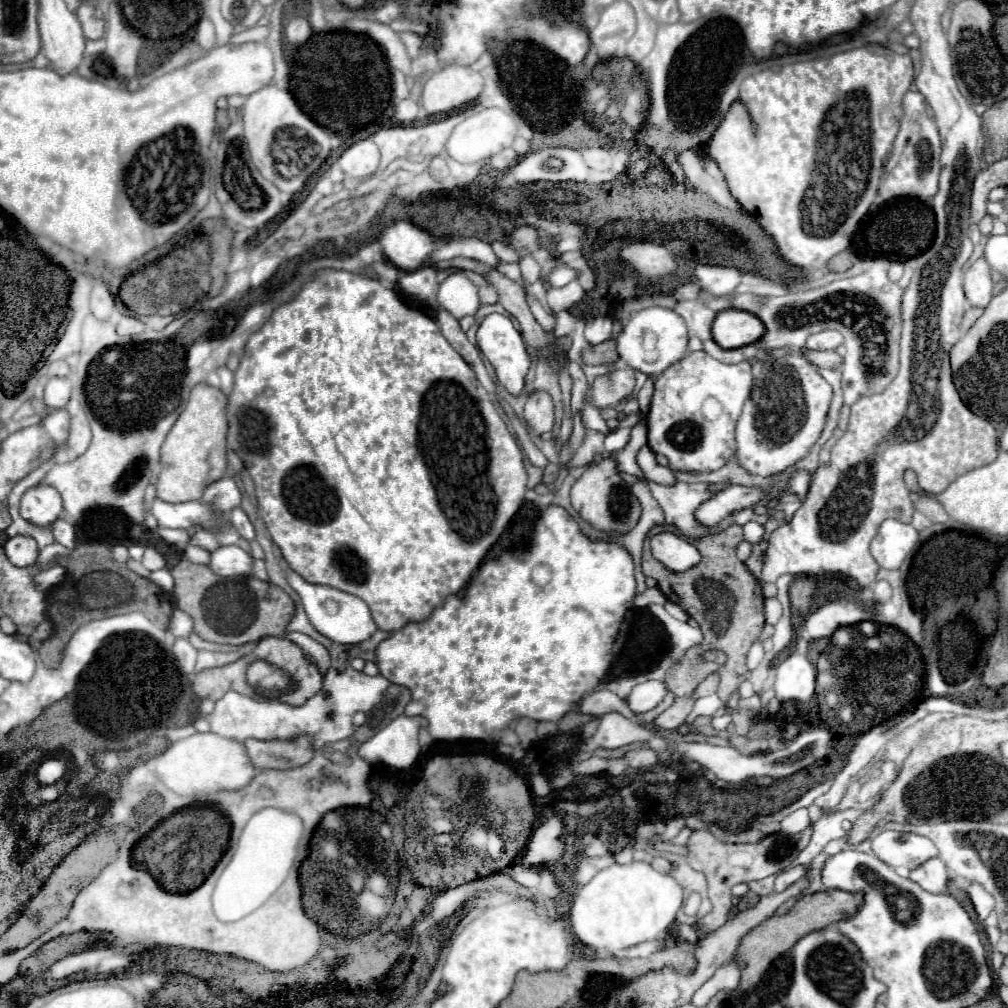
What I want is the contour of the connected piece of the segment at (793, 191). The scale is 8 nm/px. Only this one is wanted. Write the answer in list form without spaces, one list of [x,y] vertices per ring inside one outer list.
[[[865,44],[829,58],[787,64],[779,72],[763,70],[743,80],[741,102],[749,112],[741,102],[731,106],[709,142],[709,154],[723,172],[733,198],[773,236],[787,264],[825,268],[835,254],[849,246],[857,224],[869,212],[877,196],[879,178],[903,116],[901,100],[911,82],[911,58],[879,44]]]

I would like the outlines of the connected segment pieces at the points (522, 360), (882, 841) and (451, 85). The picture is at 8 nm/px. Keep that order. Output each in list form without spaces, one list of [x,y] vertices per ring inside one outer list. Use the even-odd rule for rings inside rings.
[[[501,314],[485,316],[485,320],[481,322],[481,326],[477,330],[477,344],[479,344],[479,350],[485,354],[485,358],[493,364],[497,378],[507,388],[507,392],[519,394],[523,390],[525,374],[529,370],[529,354],[525,350],[521,334],[515,330],[511,320],[507,316],[501,316]]]
[[[893,830],[879,832],[871,842],[871,850],[891,868],[917,868],[931,856],[937,856],[937,848],[929,838]]]
[[[447,66],[423,86],[421,102],[429,114],[449,112],[467,102],[473,102],[483,90],[483,78],[469,66]]]

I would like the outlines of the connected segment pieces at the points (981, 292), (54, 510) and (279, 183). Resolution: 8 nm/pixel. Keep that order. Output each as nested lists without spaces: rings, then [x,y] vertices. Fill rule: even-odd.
[[[985,258],[975,260],[967,270],[965,270],[965,294],[971,306],[987,306],[991,300],[993,292],[993,278],[991,278],[991,268]]]
[[[39,484],[21,498],[21,516],[39,528],[49,528],[63,514],[63,500],[51,486]]]
[[[265,86],[247,96],[243,104],[243,128],[253,164],[265,180],[273,182],[283,192],[293,194],[301,190],[309,174],[319,168],[331,150],[329,134],[301,112],[295,98],[287,90],[277,86]]]

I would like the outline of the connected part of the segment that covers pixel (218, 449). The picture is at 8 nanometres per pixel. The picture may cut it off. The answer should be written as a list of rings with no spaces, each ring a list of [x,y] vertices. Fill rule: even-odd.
[[[197,384],[161,448],[163,470],[157,480],[157,496],[165,502],[201,498],[205,488],[227,470],[227,430],[227,396],[209,384]]]

